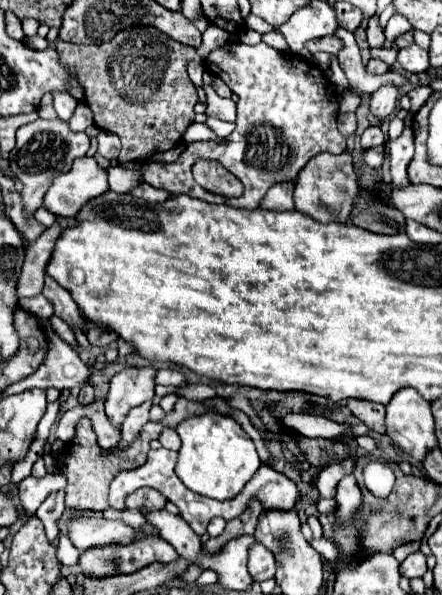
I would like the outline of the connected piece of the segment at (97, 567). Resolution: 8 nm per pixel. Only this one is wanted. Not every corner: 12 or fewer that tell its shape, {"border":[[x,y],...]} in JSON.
{"border":[[162,537],[88,549],[62,575],[108,577],[152,563],[178,553]]}

